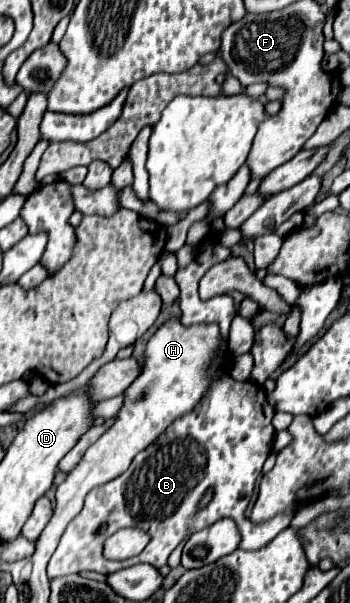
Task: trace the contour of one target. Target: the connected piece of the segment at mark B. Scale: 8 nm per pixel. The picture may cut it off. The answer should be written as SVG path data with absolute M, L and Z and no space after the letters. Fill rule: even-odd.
M226 373L216 375L216 377L208 375L208 379L212 379L208 391L202 395L200 403L190 413L172 421L168 425L168 429L152 445L148 445L144 451L140 451L122 477L116 477L116 479L108 481L106 485L100 485L88 493L84 509L70 521L70 525L66 527L64 535L60 537L60 543L48 563L50 579L62 577L62 575L72 575L72 573L82 573L82 571L96 571L100 575L110 575L118 569L132 567L136 563L150 563L160 569L166 565L170 553L178 547L178 543L184 539L188 529L196 531L196 529L208 527L210 523L224 519L224 517L230 517L238 523L238 531L242 535L242 549L260 549L260 547L268 545L280 531L284 531L290 525L298 507L292 507L260 525L254 525L244 515L248 501L252 497L252 491L254 491L256 477L262 473L262 465L272 451L272 439L274 439L274 427L270 423L274 409L266 403L264 389L252 381L242 381L242 383L234 381ZM208 487L214 487L214 499L210 501L210 505L206 509L198 511L198 501L202 499L202 493ZM100 525L106 525L104 533L98 533ZM120 527L140 527L152 539L140 555L126 559L126 561L108 561L102 555L104 541L112 533L116 533Z

